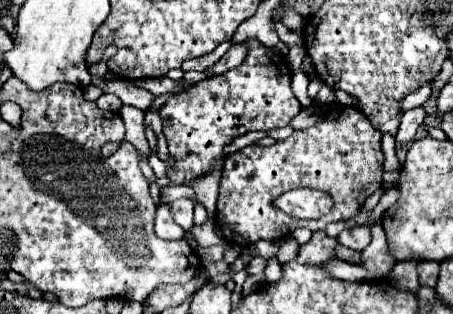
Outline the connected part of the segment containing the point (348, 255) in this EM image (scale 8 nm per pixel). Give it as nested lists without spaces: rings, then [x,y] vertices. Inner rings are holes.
[[[337,245],[337,247],[335,247],[335,257],[343,259],[343,261],[347,261],[347,263],[359,263],[359,261],[361,261],[361,257],[359,257],[357,251],[351,251],[351,249],[343,247],[343,245]]]

